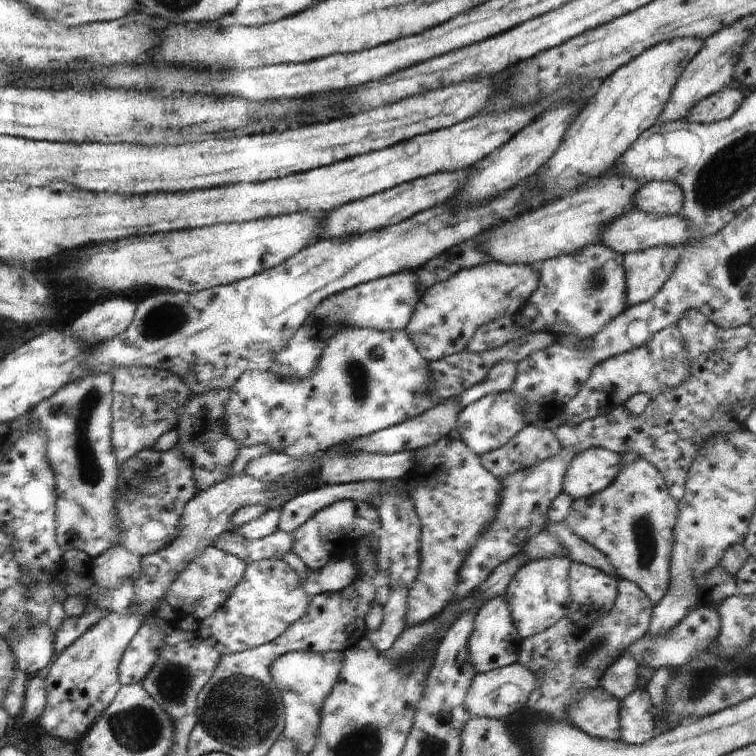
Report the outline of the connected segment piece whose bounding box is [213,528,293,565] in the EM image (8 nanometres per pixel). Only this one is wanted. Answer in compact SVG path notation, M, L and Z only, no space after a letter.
M277 528L264 538L248 540L237 537L232 530L225 530L213 545L225 553L241 558L249 565L263 558L282 559L293 550L293 533L285 533Z

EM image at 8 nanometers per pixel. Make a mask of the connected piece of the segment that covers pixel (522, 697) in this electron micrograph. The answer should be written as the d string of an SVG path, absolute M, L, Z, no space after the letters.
M518 662L485 673L477 672L471 680L465 698L468 714L471 717L499 719L506 718L514 712L520 712L524 706L527 706L531 690L534 690L536 681L535 673Z

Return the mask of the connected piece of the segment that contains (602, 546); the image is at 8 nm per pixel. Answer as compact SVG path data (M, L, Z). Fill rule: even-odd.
M632 451L623 452L620 456L622 466L612 484L591 497L573 500L564 521L579 537L593 544L607 556L610 564L617 570L618 578L635 582L648 595L654 606L666 594L671 583L669 566L673 551L674 527L679 515L678 501L669 493L662 474L645 458Z

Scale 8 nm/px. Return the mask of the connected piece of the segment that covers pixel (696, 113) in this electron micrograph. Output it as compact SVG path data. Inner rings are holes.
M726 86L700 99L684 119L691 123L715 123L730 118L740 108L743 100L744 93L741 89Z

